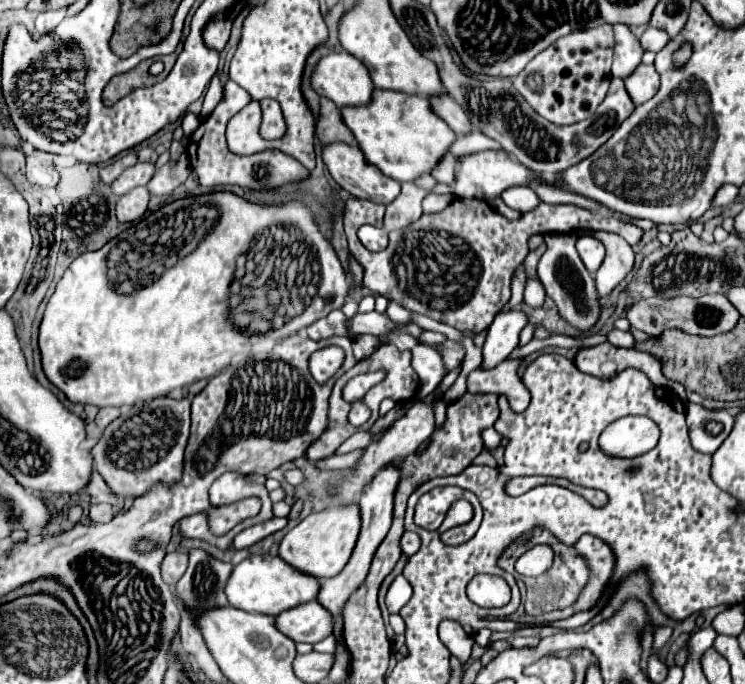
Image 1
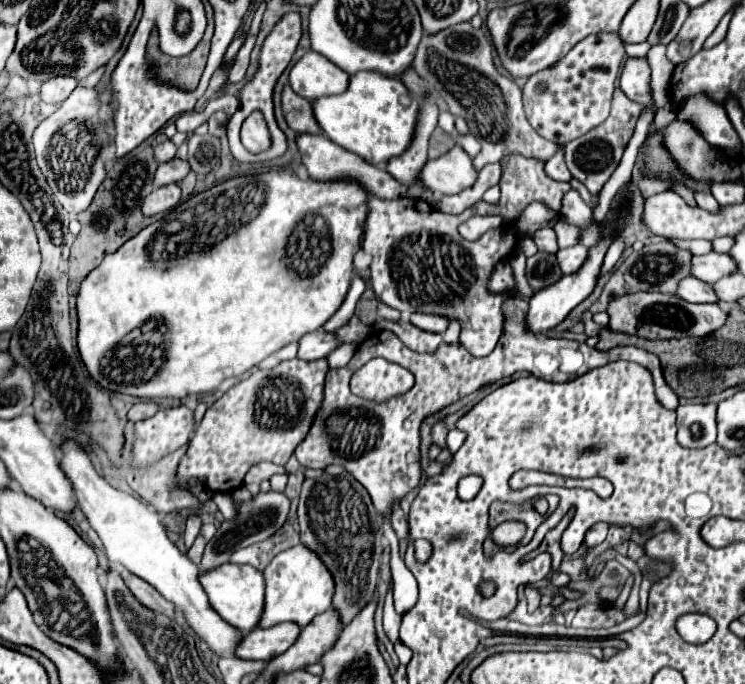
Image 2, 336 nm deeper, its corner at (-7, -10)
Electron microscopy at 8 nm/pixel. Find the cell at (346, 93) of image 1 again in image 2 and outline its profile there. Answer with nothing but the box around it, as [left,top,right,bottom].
[289,51,349,101]

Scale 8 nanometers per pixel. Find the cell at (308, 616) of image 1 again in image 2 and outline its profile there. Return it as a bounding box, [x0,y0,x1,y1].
[235,623,301,663]

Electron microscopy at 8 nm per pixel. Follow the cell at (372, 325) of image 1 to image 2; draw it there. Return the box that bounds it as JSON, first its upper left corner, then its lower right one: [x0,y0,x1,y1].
[297,329,339,361]

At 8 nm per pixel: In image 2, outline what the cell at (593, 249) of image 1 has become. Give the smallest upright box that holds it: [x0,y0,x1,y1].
[557,245,587,273]

